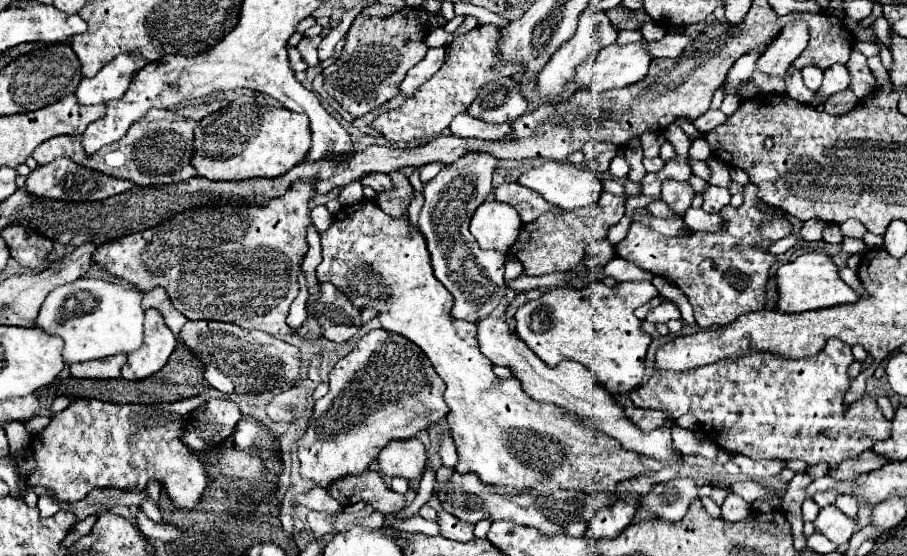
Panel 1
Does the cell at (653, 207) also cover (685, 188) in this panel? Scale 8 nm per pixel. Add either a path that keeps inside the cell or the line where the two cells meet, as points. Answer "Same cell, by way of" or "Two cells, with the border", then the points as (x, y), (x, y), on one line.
Two cells, with the border (660, 199), (667, 203), (667, 205), (669, 205), (669, 209), (671, 209), (671, 211), (673, 211), (675, 215), (679, 215), (679, 217), (682, 218)

